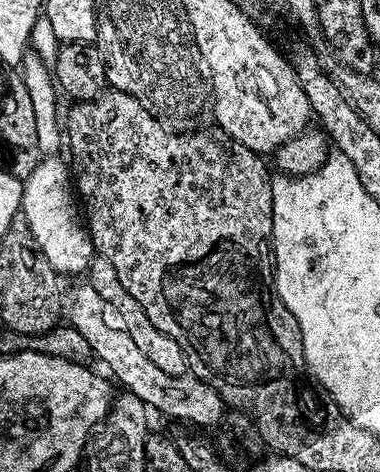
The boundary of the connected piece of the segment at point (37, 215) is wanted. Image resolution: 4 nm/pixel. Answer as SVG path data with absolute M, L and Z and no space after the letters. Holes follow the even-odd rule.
M46 157L34 166L34 172L22 185L20 213L32 229L34 244L53 265L59 276L78 275L87 270L96 252L89 230L80 218L80 207L72 190L72 175L58 157ZM75 203L75 204L74 204Z

